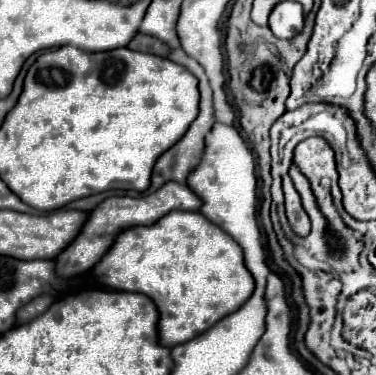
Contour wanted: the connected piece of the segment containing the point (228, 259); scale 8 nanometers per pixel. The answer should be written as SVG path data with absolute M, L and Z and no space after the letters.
M171 211L151 227L123 231L109 253L93 267L99 283L121 291L145 293L159 309L161 345L175 347L205 333L253 293L255 279L243 261L243 249L201 213Z

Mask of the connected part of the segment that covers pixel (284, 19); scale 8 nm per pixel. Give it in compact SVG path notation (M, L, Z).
M295 1L279 3L269 15L269 27L273 35L279 39L293 39L297 33L303 31L303 25L303 7Z

